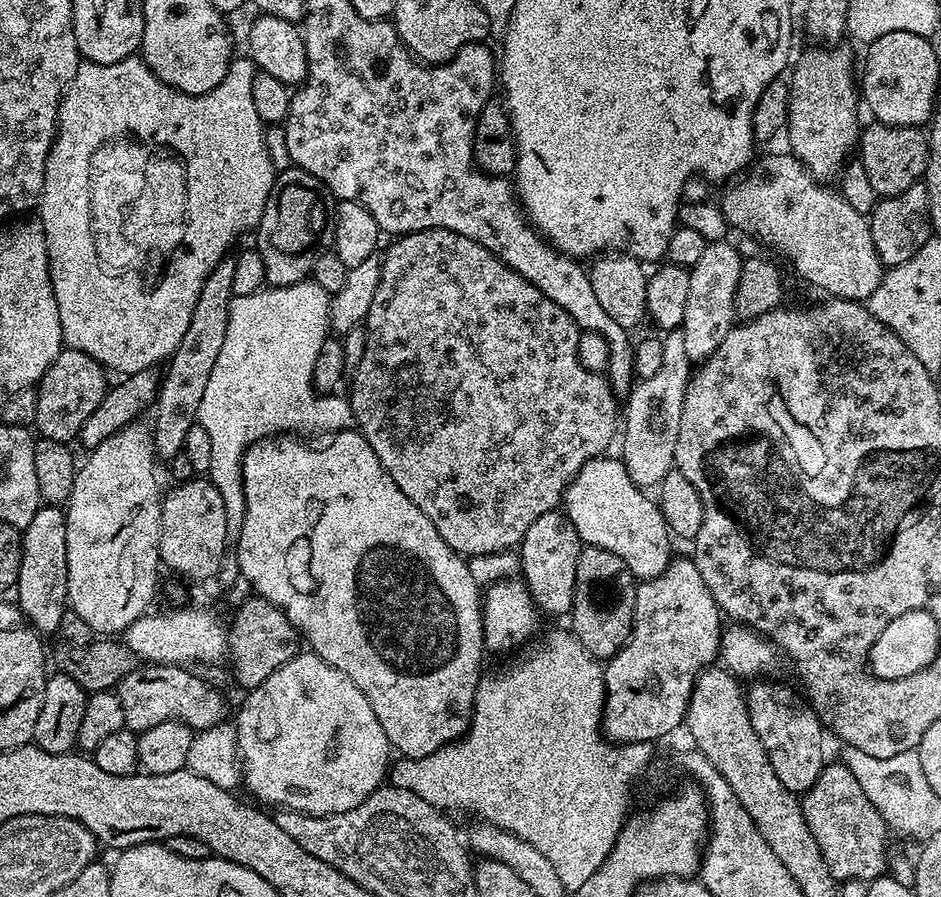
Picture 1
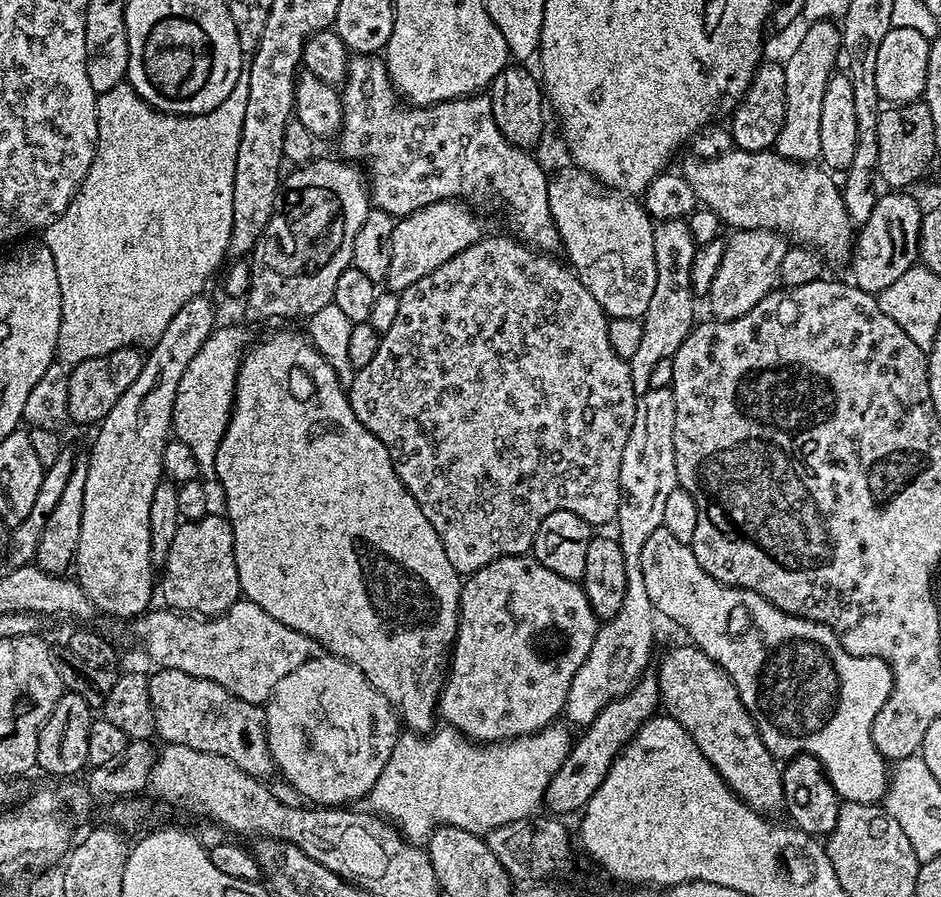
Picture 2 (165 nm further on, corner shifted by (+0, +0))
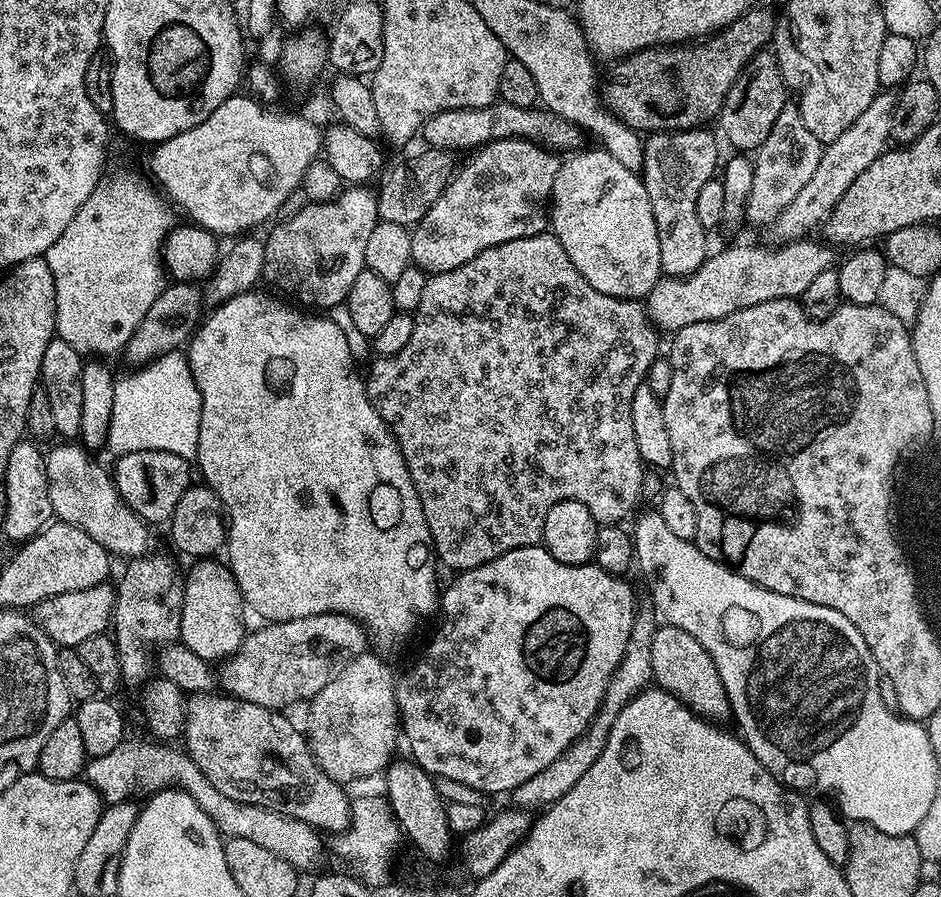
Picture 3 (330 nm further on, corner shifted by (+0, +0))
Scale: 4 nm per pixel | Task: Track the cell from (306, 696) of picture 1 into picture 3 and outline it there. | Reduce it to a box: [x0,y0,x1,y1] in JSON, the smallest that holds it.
[306,654,400,786]

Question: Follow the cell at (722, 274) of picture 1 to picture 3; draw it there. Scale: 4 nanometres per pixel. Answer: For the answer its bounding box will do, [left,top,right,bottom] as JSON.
[770,92,896,242]

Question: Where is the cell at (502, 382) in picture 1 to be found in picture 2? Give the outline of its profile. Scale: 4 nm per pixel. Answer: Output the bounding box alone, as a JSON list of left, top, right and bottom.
[346,235,638,574]

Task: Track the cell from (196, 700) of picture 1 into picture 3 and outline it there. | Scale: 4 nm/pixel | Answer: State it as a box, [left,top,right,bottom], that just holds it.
[182,694,352,833]

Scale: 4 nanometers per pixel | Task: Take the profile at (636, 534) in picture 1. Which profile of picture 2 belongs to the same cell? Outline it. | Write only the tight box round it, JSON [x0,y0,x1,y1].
[640,527,892,804]

